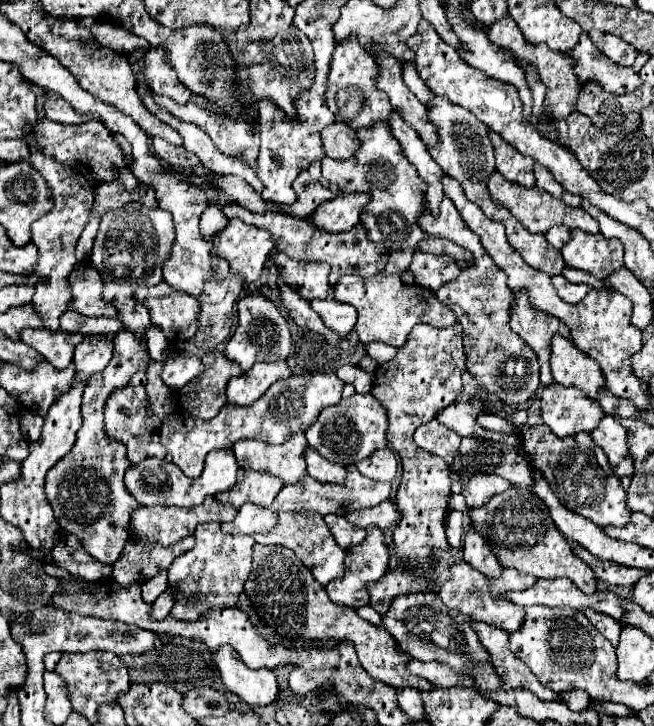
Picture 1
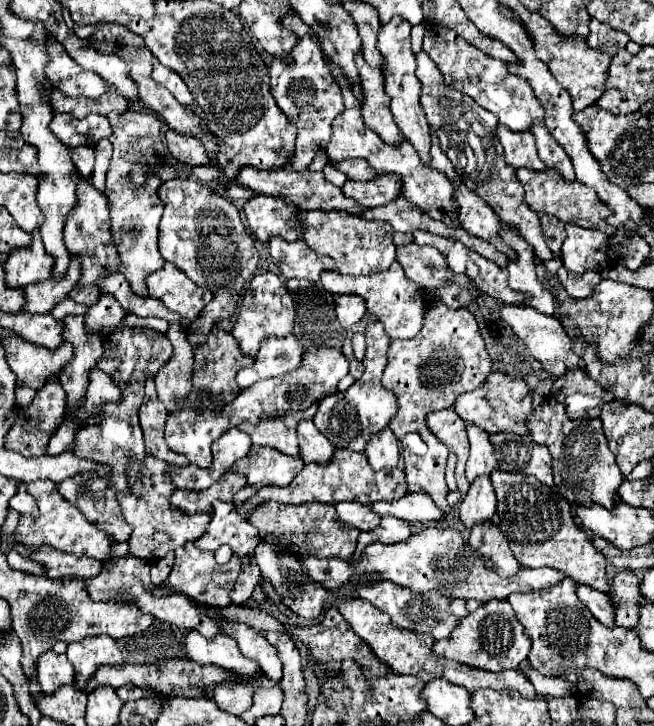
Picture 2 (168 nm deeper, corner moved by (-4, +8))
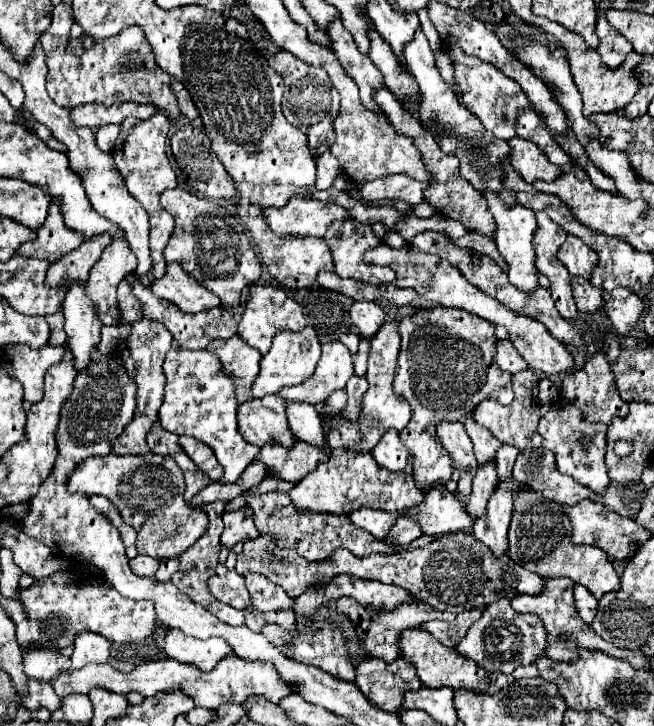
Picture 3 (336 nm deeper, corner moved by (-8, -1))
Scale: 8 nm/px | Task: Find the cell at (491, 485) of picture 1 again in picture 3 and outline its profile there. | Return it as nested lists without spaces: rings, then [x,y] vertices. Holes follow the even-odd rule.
[[[471,414],[465,418],[463,424],[465,424],[465,430],[467,430],[473,446],[475,446],[473,450],[475,450],[475,456],[477,456],[479,466],[485,466],[485,464],[493,462],[497,450],[501,448],[501,442],[497,438],[493,438],[491,432],[485,432],[485,428],[479,428],[475,424],[475,420],[471,418]]]

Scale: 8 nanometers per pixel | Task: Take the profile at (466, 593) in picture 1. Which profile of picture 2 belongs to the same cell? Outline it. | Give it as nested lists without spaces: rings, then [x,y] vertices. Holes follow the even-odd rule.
[[[493,521],[471,527],[469,547],[477,549],[489,563],[493,563],[501,575],[515,575],[519,569],[519,563],[513,557],[507,539],[501,535],[499,525]]]

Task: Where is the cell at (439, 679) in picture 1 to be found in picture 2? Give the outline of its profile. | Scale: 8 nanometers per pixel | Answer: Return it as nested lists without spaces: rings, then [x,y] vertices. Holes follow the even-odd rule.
[[[491,599],[491,603],[481,603],[477,611],[463,617],[457,625],[457,631],[453,631],[449,639],[435,641],[433,651],[439,657],[447,657],[475,669],[503,671],[503,669],[517,669],[527,659],[531,643],[529,637],[525,635],[525,629],[521,629],[515,611],[509,607],[509,601]]]

